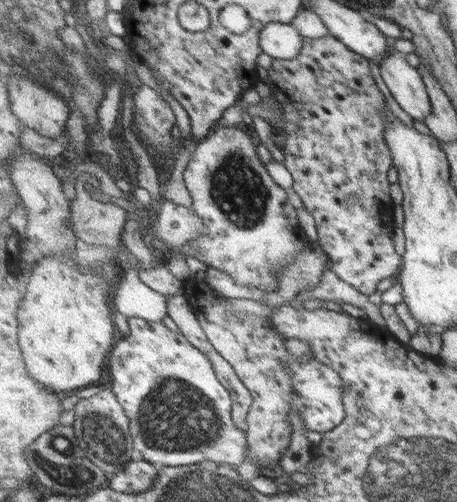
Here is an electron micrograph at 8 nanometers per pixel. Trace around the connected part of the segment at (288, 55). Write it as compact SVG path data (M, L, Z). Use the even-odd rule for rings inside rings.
M270 22L261 30L260 46L273 59L292 60L304 46L304 36L291 23Z

